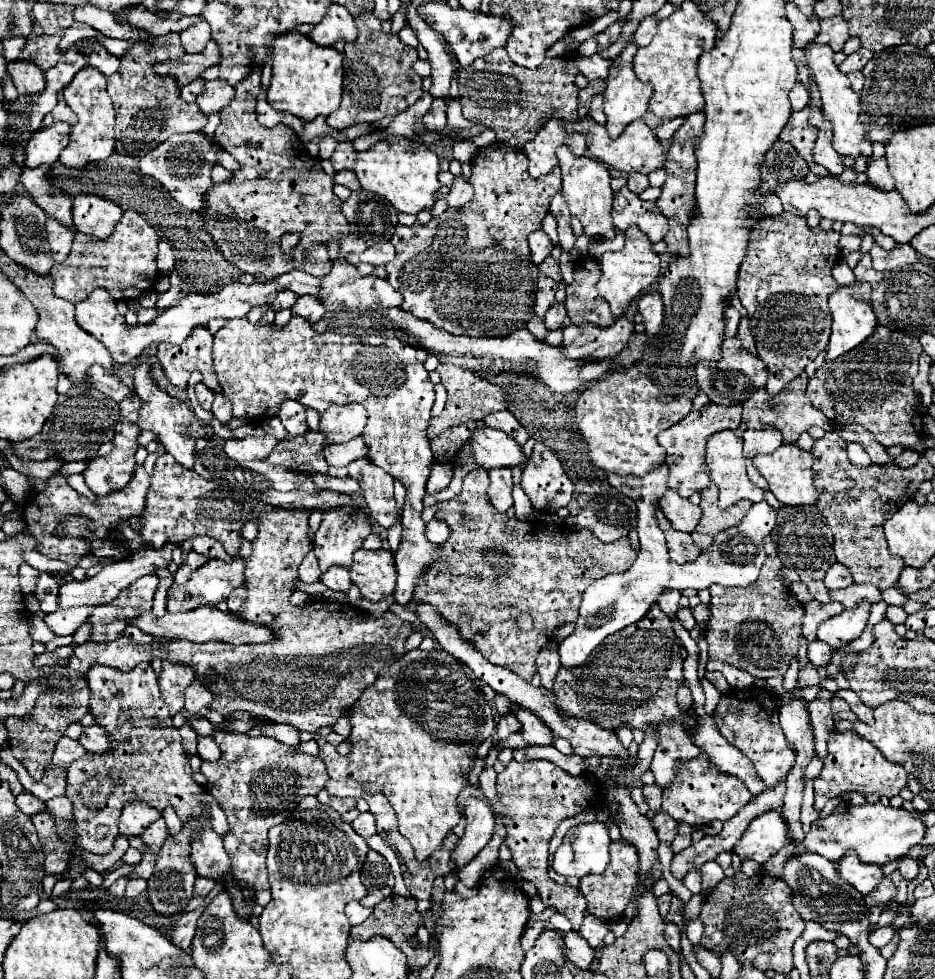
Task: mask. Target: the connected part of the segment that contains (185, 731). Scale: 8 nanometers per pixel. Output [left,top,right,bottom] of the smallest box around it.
[178,725,196,755]

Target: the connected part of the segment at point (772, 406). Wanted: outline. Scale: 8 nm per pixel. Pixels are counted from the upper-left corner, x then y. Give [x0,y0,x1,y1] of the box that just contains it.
[742,373,832,443]

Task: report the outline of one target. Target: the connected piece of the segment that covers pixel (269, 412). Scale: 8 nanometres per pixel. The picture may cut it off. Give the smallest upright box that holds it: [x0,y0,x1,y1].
[212,315,440,605]

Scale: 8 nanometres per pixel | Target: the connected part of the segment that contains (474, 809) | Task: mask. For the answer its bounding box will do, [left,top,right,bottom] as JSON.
[452,797,496,869]

